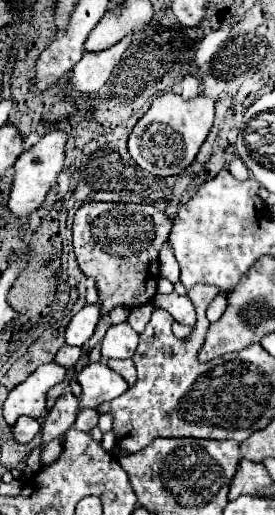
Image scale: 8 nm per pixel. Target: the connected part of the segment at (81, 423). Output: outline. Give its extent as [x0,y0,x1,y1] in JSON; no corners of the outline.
[75,409,99,433]

